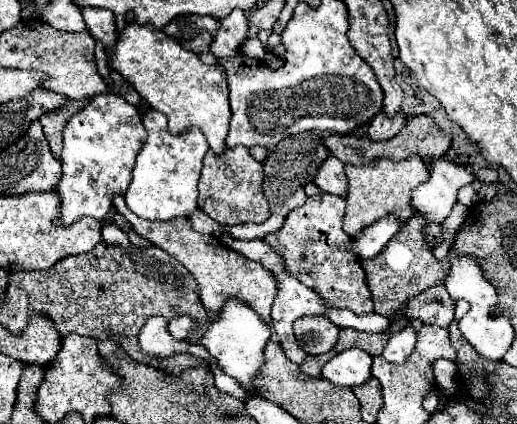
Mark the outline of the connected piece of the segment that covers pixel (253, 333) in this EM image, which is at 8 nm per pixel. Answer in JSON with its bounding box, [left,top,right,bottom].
[168,298,272,382]

